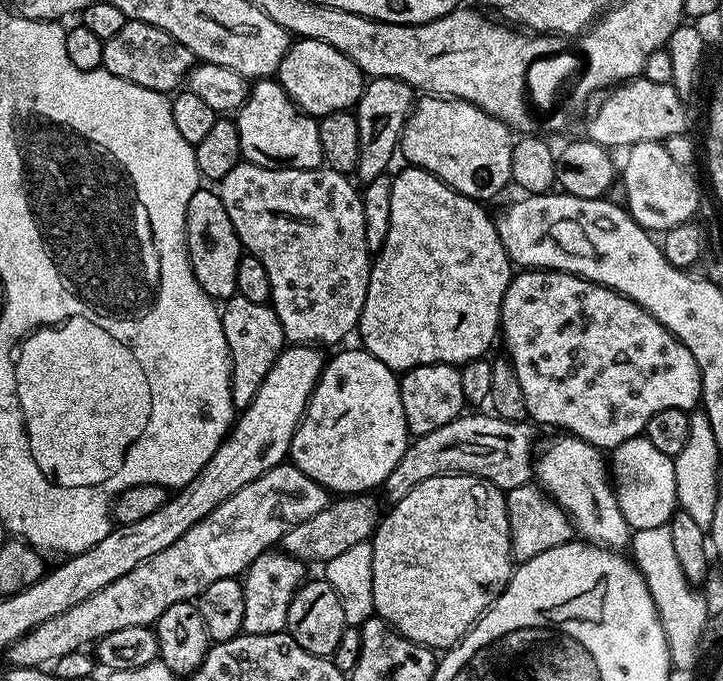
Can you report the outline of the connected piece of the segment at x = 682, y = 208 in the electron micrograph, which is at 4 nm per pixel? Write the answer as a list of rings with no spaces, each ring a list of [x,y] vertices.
[[[655,140],[654,142],[638,142],[627,149],[628,156],[622,160],[622,184],[624,180],[624,196],[626,207],[630,215],[647,228],[649,233],[663,234],[666,230],[670,230],[679,224],[687,224],[697,215],[702,193],[696,185],[696,180],[691,175],[689,169],[678,166],[678,162],[674,162],[674,158],[670,158],[670,153],[666,151],[663,142]]]

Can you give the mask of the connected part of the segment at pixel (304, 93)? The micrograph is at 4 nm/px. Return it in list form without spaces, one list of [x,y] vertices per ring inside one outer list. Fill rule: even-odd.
[[[297,39],[282,58],[278,79],[290,99],[295,100],[300,110],[313,118],[351,109],[364,93],[366,83],[360,67],[346,58],[346,54],[334,50],[334,46],[326,42],[301,39]]]

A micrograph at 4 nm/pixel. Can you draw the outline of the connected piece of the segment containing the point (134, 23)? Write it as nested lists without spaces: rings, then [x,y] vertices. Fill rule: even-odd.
[[[128,19],[126,26],[122,26],[122,30],[114,34],[114,38],[104,41],[102,50],[104,71],[134,86],[165,94],[175,93],[187,81],[188,73],[192,71],[197,60],[197,56],[186,46],[182,46],[178,38],[174,38],[158,26],[150,26],[141,20]]]

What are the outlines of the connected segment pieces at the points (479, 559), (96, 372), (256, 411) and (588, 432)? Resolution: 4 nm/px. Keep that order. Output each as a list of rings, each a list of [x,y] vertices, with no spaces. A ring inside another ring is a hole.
[[[449,474],[447,476],[435,476],[426,478],[426,482],[418,482],[406,498],[395,501],[392,509],[383,513],[382,519],[376,525],[376,531],[372,533],[371,545],[373,548],[373,606],[375,615],[383,620],[389,628],[400,632],[407,640],[413,640],[415,644],[421,644],[433,650],[447,650],[453,648],[460,639],[473,628],[477,620],[492,606],[492,601],[503,592],[508,580],[514,571],[512,558],[512,543],[510,542],[510,530],[508,529],[508,515],[506,514],[505,493],[495,488],[490,481],[480,476],[467,474]]]
[[[76,316],[63,324],[45,326],[28,333],[15,353],[14,363],[24,429],[30,454],[34,462],[38,462],[38,470],[63,488],[96,490],[99,484],[107,485],[114,474],[118,474],[124,455],[139,436],[141,428],[152,418],[148,372],[142,370],[138,358],[134,358],[119,335]]]
[[[310,344],[285,347],[270,374],[266,374],[266,382],[258,386],[254,402],[235,417],[228,435],[218,450],[214,450],[210,462],[202,466],[200,473],[185,488],[169,495],[167,502],[158,506],[154,514],[141,518],[139,522],[116,524],[112,532],[98,542],[98,546],[86,550],[82,557],[85,578],[99,586],[122,578],[122,574],[130,574],[134,566],[154,558],[154,554],[162,554],[166,546],[174,546],[190,526],[202,522],[206,514],[222,506],[226,498],[238,494],[242,486],[250,486],[250,482],[262,478],[262,474],[285,463],[292,451],[296,428],[308,409],[308,400],[326,363],[326,356],[320,352],[323,351],[319,347]]]
[[[529,268],[517,271],[502,298],[500,332],[502,333],[502,344],[504,340],[505,346],[508,347],[506,355],[512,361],[514,372],[518,374],[518,383],[522,385],[522,394],[526,394],[526,410],[529,417],[537,425],[540,423],[549,424],[552,428],[564,428],[560,430],[580,437],[595,448],[613,450],[627,439],[639,437],[650,422],[650,418],[654,418],[654,414],[658,414],[658,410],[670,410],[671,408],[692,410],[701,403],[700,371],[698,362],[694,362],[694,354],[690,354],[686,345],[674,334],[670,334],[670,330],[666,330],[666,326],[659,324],[642,306],[638,306],[621,292],[615,292],[601,284],[595,284],[593,280],[587,280],[569,272],[554,272],[551,268]]]

